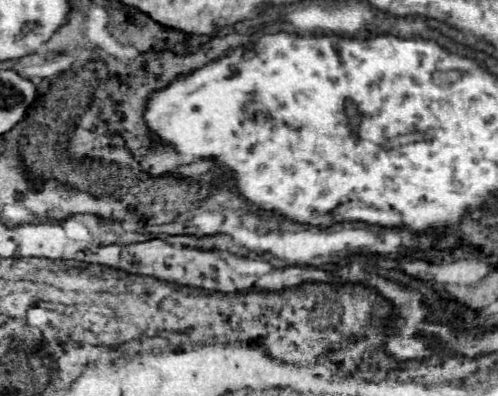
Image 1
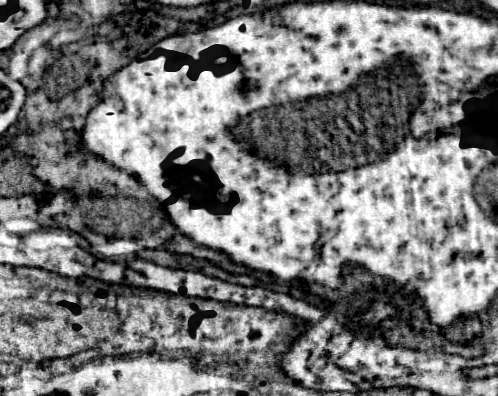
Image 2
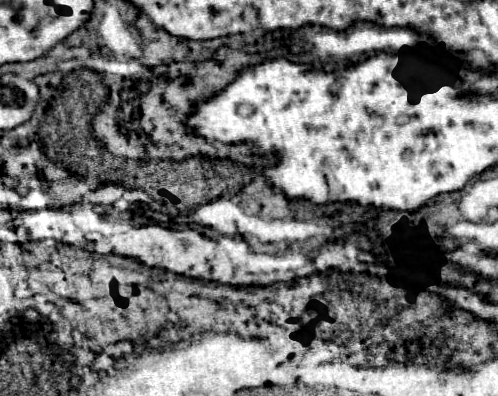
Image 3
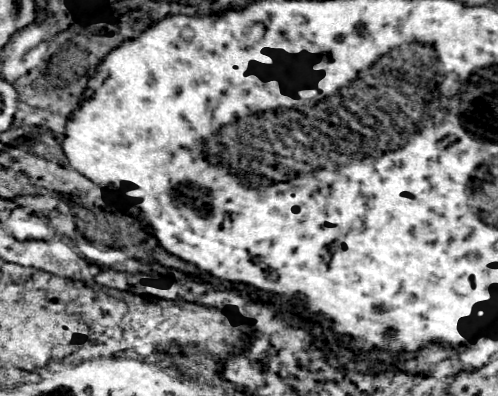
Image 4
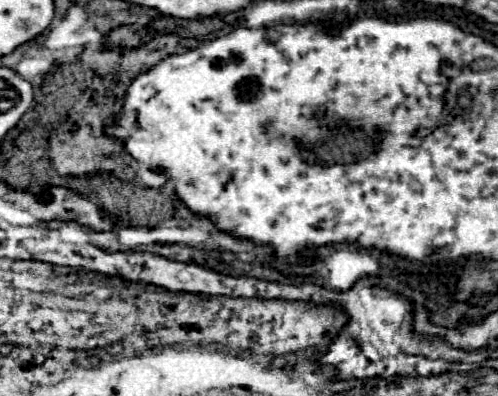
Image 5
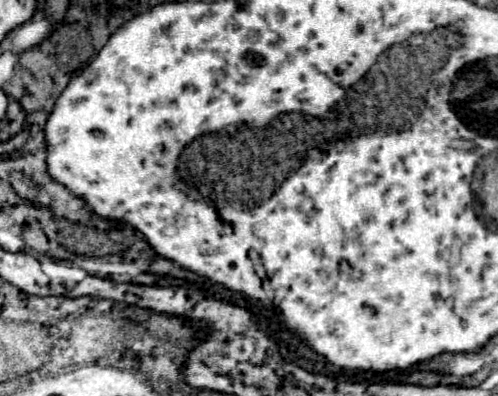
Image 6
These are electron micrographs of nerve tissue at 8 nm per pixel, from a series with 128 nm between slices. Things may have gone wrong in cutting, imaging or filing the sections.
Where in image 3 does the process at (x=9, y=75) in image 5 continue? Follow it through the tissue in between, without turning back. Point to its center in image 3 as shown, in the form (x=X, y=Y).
(x=0, y=103)

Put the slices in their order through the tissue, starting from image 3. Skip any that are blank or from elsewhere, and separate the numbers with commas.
3, 1, 5, 2, 4, 6

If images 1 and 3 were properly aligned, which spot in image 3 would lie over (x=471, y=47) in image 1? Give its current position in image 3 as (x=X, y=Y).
(x=469, y=44)

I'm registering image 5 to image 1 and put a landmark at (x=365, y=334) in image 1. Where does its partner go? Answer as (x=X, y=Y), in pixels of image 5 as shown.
(x=370, y=335)

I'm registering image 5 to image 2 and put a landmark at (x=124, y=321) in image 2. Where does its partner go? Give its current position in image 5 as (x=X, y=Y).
(x=124, y=321)

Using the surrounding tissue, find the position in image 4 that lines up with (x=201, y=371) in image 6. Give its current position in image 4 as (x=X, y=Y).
(x=196, y=369)

